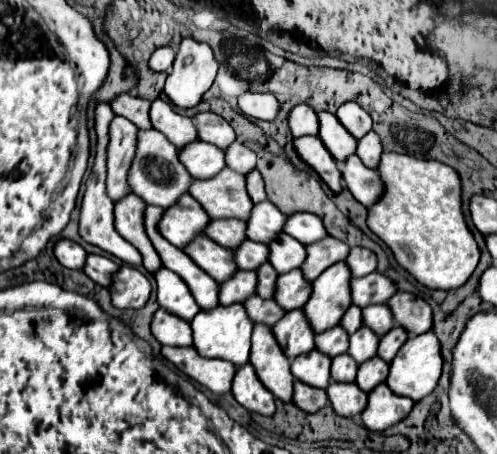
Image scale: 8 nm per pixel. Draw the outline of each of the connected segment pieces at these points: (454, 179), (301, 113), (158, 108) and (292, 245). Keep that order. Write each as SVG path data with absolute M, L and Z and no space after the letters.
M385 152L383 160L379 164L379 174L383 176L385 182L385 192L377 200L375 206L369 208L369 218L367 226L393 250L395 260L411 272L417 282L421 282L427 288L437 288L437 290L455 290L463 286L473 270L479 264L481 250L471 234L471 230L465 224L463 208L461 208L461 180L459 174L437 160L421 160L415 156L407 154L395 154L395 152Z
M299 104L291 110L289 114L289 126L293 136L307 136L307 134L317 134L319 132L319 118L317 112L307 106L307 104Z
M153 100L151 122L153 128L163 132L177 148L185 148L187 144L199 140L199 132L193 118L177 114L165 100Z
M281 232L271 244L269 244L269 250L271 250L271 256L269 256L269 262L273 264L273 268L279 272L279 274L285 274L285 272L291 272L295 268L301 268L301 264L305 262L307 258L307 252L305 252L305 246L301 242L297 242L295 238L291 238L289 234Z

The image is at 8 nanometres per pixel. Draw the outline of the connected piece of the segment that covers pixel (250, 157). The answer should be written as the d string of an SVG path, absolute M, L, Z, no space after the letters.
M241 142L231 144L231 148L225 150L225 156L227 156L227 168L235 172L249 174L257 168L257 154Z

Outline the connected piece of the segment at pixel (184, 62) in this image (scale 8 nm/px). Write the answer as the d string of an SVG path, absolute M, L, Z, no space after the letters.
M185 38L173 62L173 70L165 82L165 94L181 108L193 108L213 86L217 76L217 60L209 44Z

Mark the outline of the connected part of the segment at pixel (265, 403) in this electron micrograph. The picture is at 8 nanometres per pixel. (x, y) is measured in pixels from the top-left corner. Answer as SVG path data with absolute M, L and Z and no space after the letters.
M245 364L239 368L239 372L235 374L231 392L235 400L249 412L257 412L263 416L275 414L275 398L267 388L263 388L251 364Z

